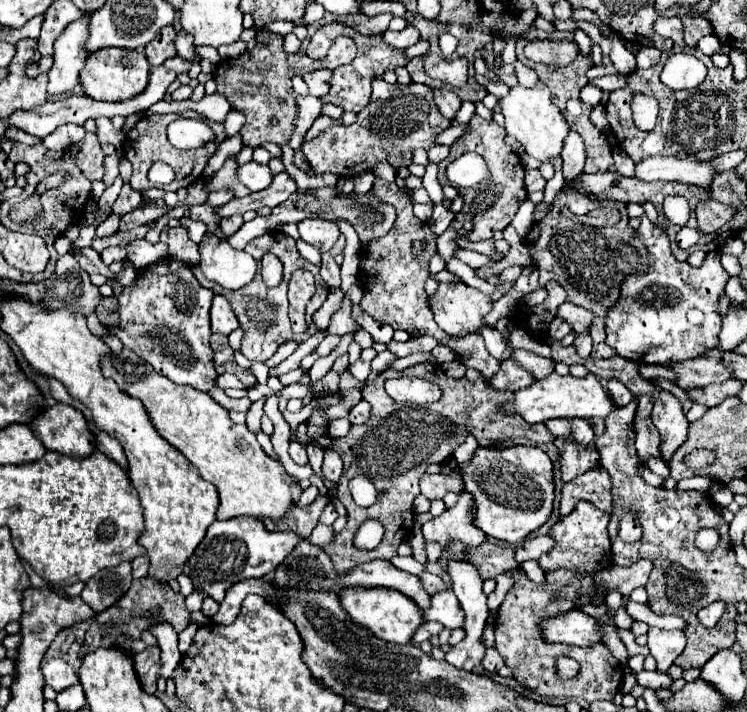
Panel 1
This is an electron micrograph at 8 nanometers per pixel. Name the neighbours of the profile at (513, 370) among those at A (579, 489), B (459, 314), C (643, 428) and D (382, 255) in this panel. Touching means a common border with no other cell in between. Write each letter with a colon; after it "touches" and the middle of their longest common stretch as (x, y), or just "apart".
A: apart
B: apart
C: apart
D: touches (498, 369)

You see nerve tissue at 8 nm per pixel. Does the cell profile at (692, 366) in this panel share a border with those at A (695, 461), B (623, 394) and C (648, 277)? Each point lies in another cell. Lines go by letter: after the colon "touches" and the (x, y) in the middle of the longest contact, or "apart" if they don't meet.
A: apart
B: apart
C: touches (685, 360)

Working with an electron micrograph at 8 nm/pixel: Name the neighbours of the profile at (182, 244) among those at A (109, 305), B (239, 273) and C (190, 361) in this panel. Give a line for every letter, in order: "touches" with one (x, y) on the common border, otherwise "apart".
A: apart
B: touches (198, 253)
C: touches (179, 261)

